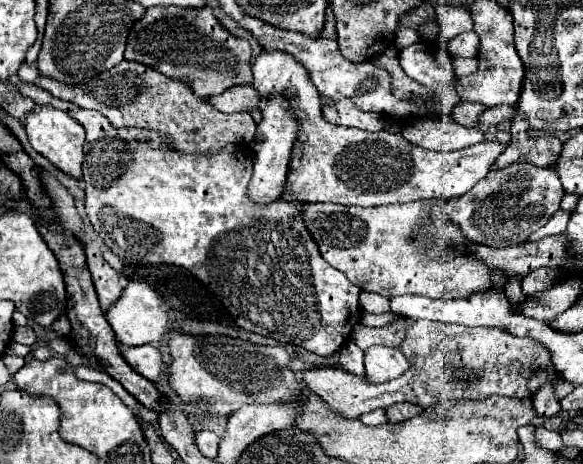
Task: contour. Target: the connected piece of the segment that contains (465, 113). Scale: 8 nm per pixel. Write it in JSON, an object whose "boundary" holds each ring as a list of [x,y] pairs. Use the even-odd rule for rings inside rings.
{"boundary":[[[462,101],[456,105],[456,111],[452,113],[452,117],[460,123],[460,125],[466,125],[466,127],[476,127],[480,125],[478,119],[480,115],[486,111],[484,105],[480,103],[470,103],[470,101]]]}

